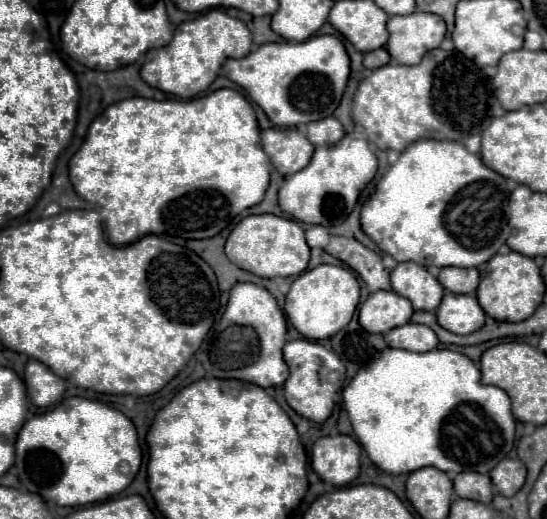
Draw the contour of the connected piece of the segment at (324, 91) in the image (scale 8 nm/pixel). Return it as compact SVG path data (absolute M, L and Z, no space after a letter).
M316 35L302 43L264 43L242 59L228 59L224 75L240 85L274 125L296 127L332 117L346 89L350 57L338 37Z

